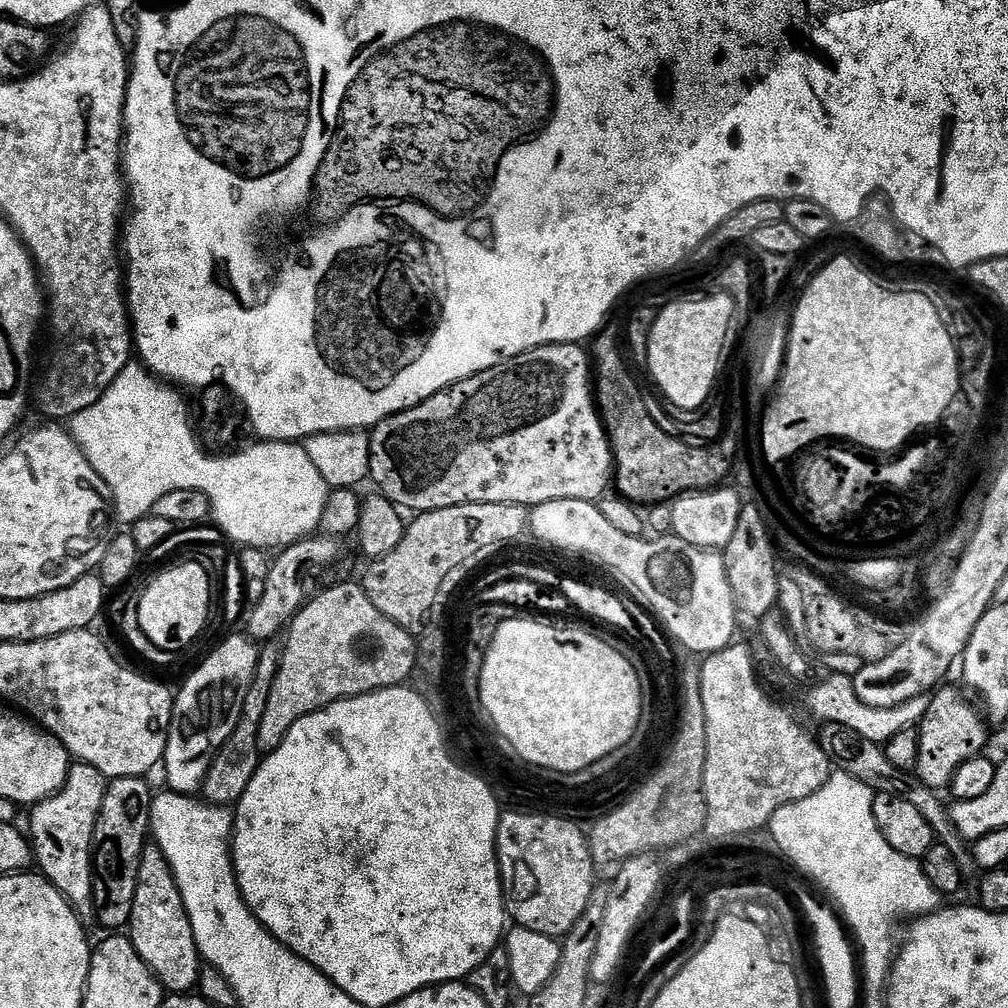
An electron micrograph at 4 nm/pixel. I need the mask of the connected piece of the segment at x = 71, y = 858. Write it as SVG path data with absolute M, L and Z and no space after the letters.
M98 774L96 786L80 790L70 781L53 796L47 796L31 809L32 832L30 843L34 849L34 860L45 880L49 880L59 892L68 897L81 917L92 912L92 880L94 884L94 841L96 823L102 810L106 777Z

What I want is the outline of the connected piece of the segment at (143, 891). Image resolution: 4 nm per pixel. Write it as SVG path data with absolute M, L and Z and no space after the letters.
M155 846L144 849L144 859L138 870L138 890L134 894L134 910L130 921L130 939L134 950L146 962L148 967L165 989L172 994L188 994L200 980L200 964L202 957L190 918L186 914L186 906L182 902L182 894L178 890L178 882L174 878L172 868L166 862L162 850Z

